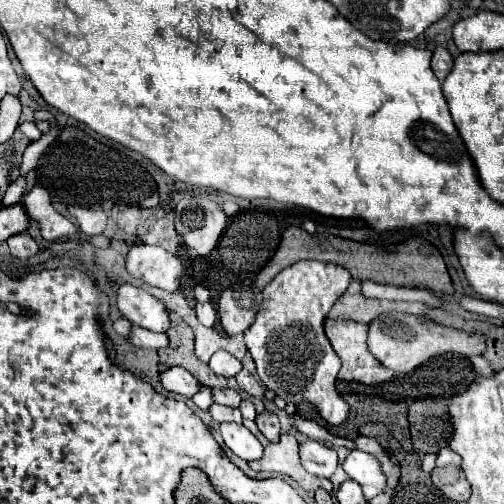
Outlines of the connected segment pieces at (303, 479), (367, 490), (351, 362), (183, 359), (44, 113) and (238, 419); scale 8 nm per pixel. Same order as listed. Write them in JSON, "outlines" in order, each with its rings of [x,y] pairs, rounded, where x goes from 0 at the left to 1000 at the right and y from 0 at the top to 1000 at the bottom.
{"outlines":[[[[484,833],[484,845],[520,877],[524,885],[524,905],[508,917],[500,917],[500,933],[508,937],[548,937],[548,940],[567,940],[575,944],[595,968],[607,976],[627,976],[631,968],[643,968],[647,976],[659,976],[659,956],[651,948],[631,948],[607,937],[607,929],[595,917],[595,881],[583,869],[583,861],[560,861],[556,877],[536,877],[528,865],[512,853],[508,837]]],[[[698,893],[683,913],[683,933],[718,964],[726,992],[738,992],[758,972],[766,972],[766,944],[754,929],[754,917],[730,897]]],[[[647,631],[643,635],[643,659],[663,690],[663,698],[671,702],[679,730],[671,738],[675,754],[687,758],[714,758],[714,762],[754,762],[766,758],[782,738],[762,730],[730,694],[726,671],[730,671],[730,643],[726,639],[706,639],[706,635],[687,635],[687,631]]],[[[337,623],[337,635],[341,635],[341,647],[333,651],[333,671],[337,671],[337,683],[321,694],[313,694],[317,702],[317,722],[321,726],[361,726],[369,730],[373,738],[381,738],[389,746],[389,754],[401,762],[401,766],[413,766],[413,770],[460,770],[460,774],[472,774],[472,758],[468,750],[444,750],[444,746],[429,746],[413,722],[397,718],[393,706],[385,702],[385,655],[353,627],[353,623]]],[[[79,218],[67,222],[67,232],[83,232],[83,238],[95,238],[99,242],[99,262],[95,266],[83,266],[83,274],[79,278],[71,278],[71,282],[63,282],[56,294],[52,294],[52,302],[48,302],[48,317],[44,317],[44,325],[40,325],[40,345],[36,345],[36,353],[48,353],[52,357],[52,345],[75,325],[75,313],[79,313],[79,306],[111,278],[111,270],[119,266],[119,254],[115,254],[115,242],[111,242],[111,234],[99,226],[93,218]]],[[[425,802],[425,806],[417,810],[417,825],[421,825],[429,837],[464,837],[464,841],[480,841],[480,821],[476,821],[472,810]]]]}

